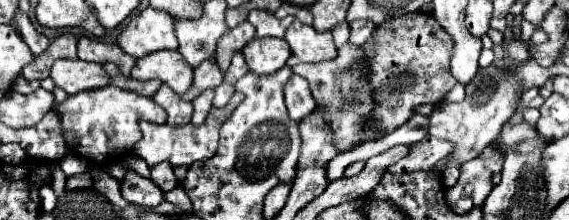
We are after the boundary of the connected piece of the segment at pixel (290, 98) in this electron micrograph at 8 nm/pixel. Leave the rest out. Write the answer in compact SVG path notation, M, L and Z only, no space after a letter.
M293 75L285 85L285 105L289 111L289 117L293 121L301 121L307 113L315 109L315 99L309 91L309 85L303 77Z

